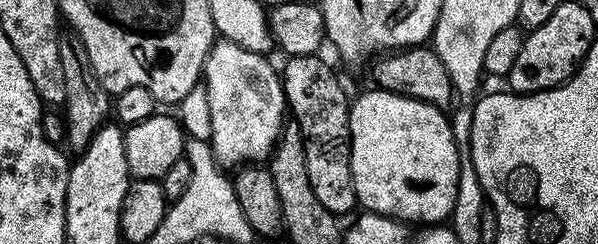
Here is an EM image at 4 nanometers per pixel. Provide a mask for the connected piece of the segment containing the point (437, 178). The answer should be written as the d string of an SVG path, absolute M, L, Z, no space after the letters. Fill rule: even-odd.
M371 89L350 103L352 156L350 173L354 177L356 202L365 212L384 215L405 225L440 225L451 216L454 193L458 193L460 158L449 116L441 108L389 91Z

